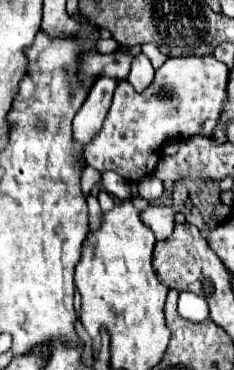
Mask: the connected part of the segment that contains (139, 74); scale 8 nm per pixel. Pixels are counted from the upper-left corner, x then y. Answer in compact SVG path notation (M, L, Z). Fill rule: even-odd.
M136 55L134 57L134 65L130 69L130 75L128 75L130 85L136 91L144 91L150 85L152 79L154 79L154 69L152 69L148 57L146 55Z

